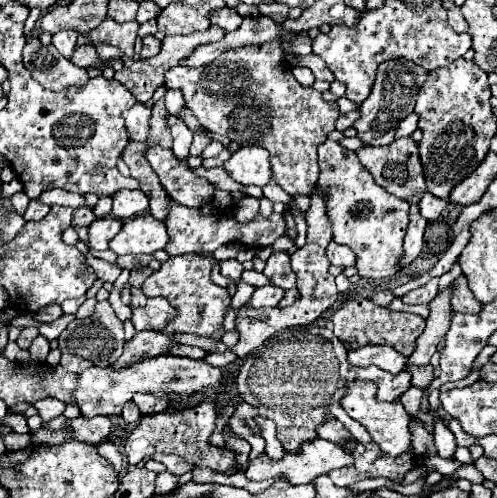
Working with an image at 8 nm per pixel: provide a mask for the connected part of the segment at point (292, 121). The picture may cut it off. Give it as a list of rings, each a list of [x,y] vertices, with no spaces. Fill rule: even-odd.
[[[273,40],[269,44],[245,46],[237,50],[221,52],[213,62],[203,68],[187,68],[175,66],[165,74],[167,88],[183,90],[187,108],[195,114],[201,126],[209,128],[213,134],[219,134],[227,140],[235,140],[239,146],[261,146],[271,154],[273,180],[291,196],[309,196],[315,190],[319,164],[317,164],[317,146],[335,130],[335,122],[339,118],[337,102],[325,102],[321,92],[313,86],[301,86],[293,74],[289,64],[285,62],[285,54],[281,50],[281,40]]]

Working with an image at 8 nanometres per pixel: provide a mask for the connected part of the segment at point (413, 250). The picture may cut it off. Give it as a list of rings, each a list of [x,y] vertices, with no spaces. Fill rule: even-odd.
[[[413,204],[409,210],[409,226],[405,234],[405,256],[401,260],[401,266],[409,266],[421,252],[423,248],[423,232],[425,232],[427,220],[419,214],[419,204]]]

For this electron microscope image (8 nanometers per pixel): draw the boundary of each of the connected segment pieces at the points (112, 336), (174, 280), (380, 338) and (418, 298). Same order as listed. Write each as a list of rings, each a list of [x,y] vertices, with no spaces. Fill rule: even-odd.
[[[97,302],[95,312],[87,320],[73,320],[59,336],[59,350],[61,350],[61,368],[67,372],[83,372],[91,366],[107,366],[113,364],[123,352],[123,322],[113,312],[111,304]]]
[[[173,256],[161,264],[157,272],[153,272],[141,286],[147,296],[163,296],[177,310],[177,320],[171,320],[165,326],[165,332],[191,332],[201,336],[211,336],[215,330],[223,326],[225,310],[231,304],[231,296],[227,288],[221,288],[211,282],[211,264],[197,256]]]
[[[363,296],[349,298],[343,304],[343,308],[335,310],[331,320],[335,324],[335,330],[333,330],[335,336],[343,342],[343,346],[347,350],[355,350],[355,348],[361,348],[365,344],[389,344],[389,346],[397,348],[401,354],[405,354],[405,356],[409,356],[413,352],[415,340],[425,328],[425,318],[421,318],[419,314],[391,312],[387,308],[379,308],[379,306],[371,304]]]
[[[433,278],[433,280],[429,280],[429,284],[413,290],[413,292],[407,292],[403,296],[403,302],[407,302],[407,304],[429,304],[435,298],[437,290],[439,290],[439,278]]]

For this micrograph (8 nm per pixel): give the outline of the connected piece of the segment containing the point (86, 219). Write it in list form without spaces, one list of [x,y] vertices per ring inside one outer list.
[[[87,206],[73,210],[73,226],[89,226],[93,220],[95,220],[95,214]]]

